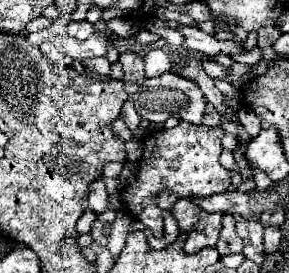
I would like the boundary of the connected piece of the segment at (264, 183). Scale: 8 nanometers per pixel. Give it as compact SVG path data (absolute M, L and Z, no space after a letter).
M248 163L248 167L252 171L252 179L256 181L256 189L258 191L268 191L272 187L270 177L266 177L266 173L260 173L260 169L254 169L254 165L250 165L250 163Z

